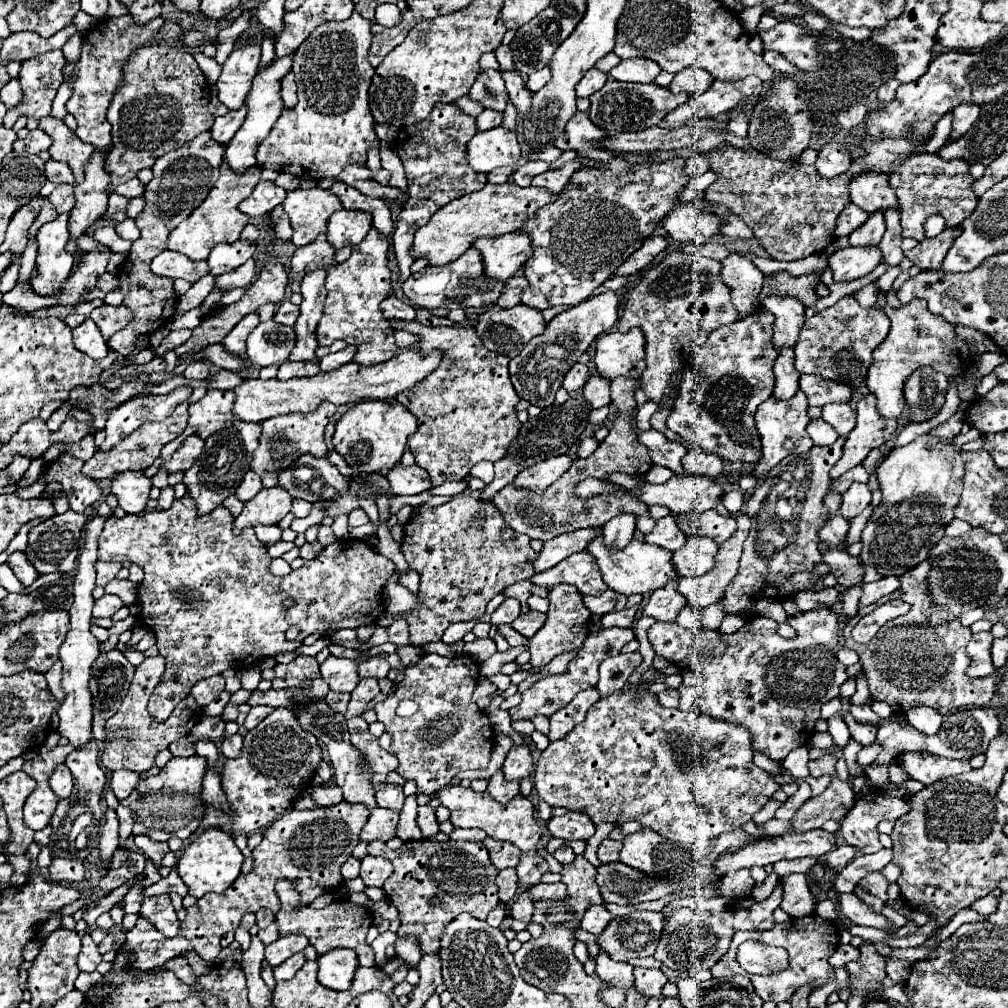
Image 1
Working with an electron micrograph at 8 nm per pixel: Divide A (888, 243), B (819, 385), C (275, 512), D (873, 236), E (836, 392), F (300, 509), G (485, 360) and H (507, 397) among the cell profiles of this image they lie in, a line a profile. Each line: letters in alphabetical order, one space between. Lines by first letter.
A
B E
C
D
F
G H

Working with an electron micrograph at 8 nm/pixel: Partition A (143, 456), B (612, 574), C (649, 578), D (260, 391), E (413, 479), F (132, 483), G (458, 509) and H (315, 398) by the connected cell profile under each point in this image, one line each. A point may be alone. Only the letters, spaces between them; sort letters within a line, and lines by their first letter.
A
B C
D H
E
F
G

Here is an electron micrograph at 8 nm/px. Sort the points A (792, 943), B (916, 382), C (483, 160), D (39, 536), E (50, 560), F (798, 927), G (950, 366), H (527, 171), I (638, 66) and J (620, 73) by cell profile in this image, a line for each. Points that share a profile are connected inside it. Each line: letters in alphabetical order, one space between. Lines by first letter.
A F
B
C
D E
G
H
I J

